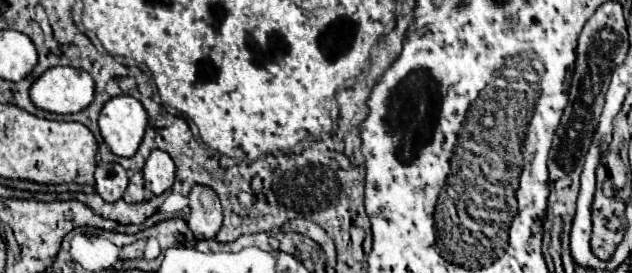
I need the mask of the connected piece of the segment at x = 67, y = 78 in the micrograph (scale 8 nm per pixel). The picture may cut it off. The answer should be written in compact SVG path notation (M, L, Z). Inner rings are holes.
M54 66L44 72L30 88L32 102L54 114L74 114L94 100L94 80L82 68Z

